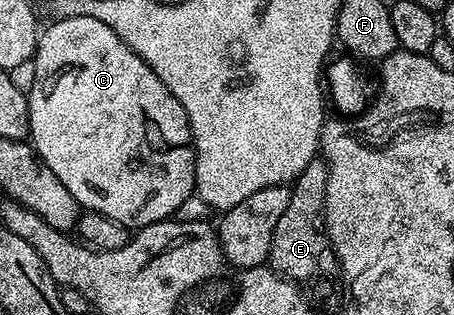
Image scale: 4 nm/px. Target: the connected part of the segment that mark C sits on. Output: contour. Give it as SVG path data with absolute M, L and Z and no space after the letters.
M68 17L67 19L55 18L53 22L54 24L47 31L45 28L39 34L38 50L35 51L33 57L36 65L36 81L32 81L32 89L28 93L30 101L29 142L41 159L46 162L48 169L52 169L52 173L56 173L60 181L64 181L64 189L72 193L79 208L95 211L104 217L112 217L112 221L128 229L163 223L165 219L174 216L176 209L180 208L180 205L190 195L195 194L194 138L190 132L190 122L184 113L184 105L180 105L180 101L176 101L176 97L168 93L164 81L160 81L160 77L156 77L156 73L148 69L145 61L136 57L136 53L132 53L132 49L128 49L128 45L124 45L124 41L120 41L120 37L116 37L116 33L112 33L112 29L104 25L104 21L96 21L96 17Z

